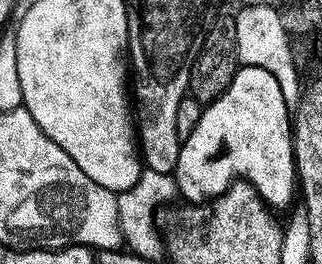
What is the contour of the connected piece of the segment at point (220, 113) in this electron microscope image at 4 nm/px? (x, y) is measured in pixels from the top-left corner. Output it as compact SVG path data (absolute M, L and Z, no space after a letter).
M240 66L239 70L235 72L234 77L231 79L231 84L221 92L219 97L213 102L204 106L203 112L201 113L201 121L197 121L197 129L193 129L193 133L189 133L189 137L182 140L179 156L177 157L177 165L175 166L173 176L175 183L178 187L178 194L187 198L184 199L188 204L199 205L204 201L210 201L217 195L223 194L232 183L240 179L248 183L252 183L254 187L258 187L260 192L268 193L271 191L271 199L269 195L269 203L272 208L278 209L278 207L285 207L284 209L292 206L293 200L297 195L297 176L295 174L295 145L293 142L293 119L289 114L289 107L287 111L287 99L285 96L285 88L281 86L278 81L278 77L273 73L266 71L265 69Z

